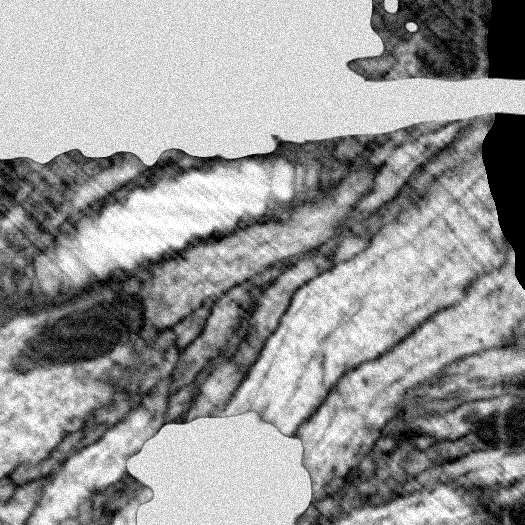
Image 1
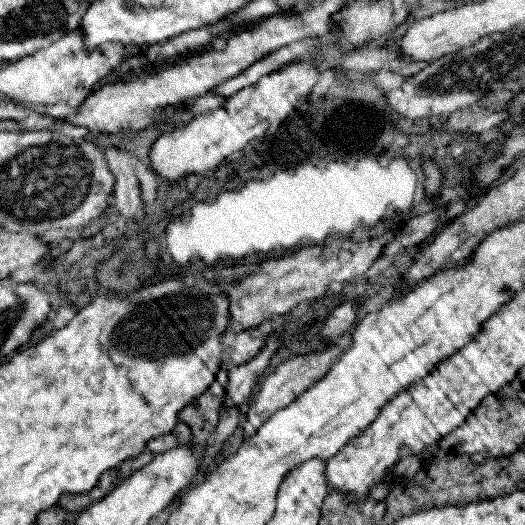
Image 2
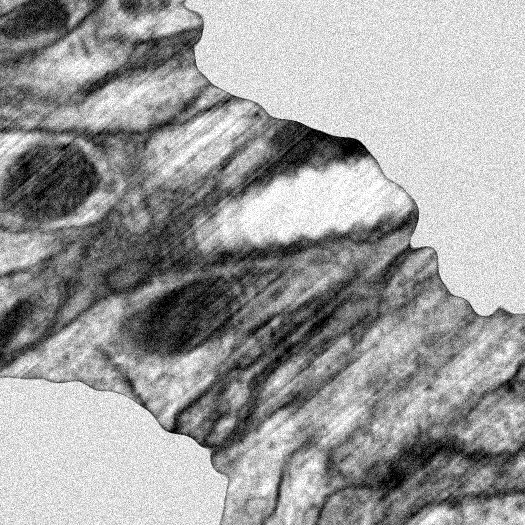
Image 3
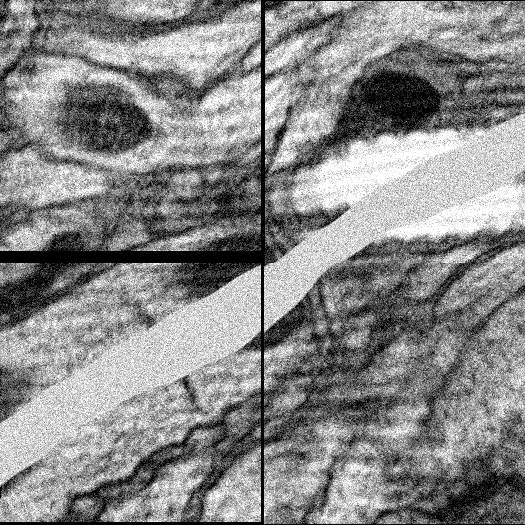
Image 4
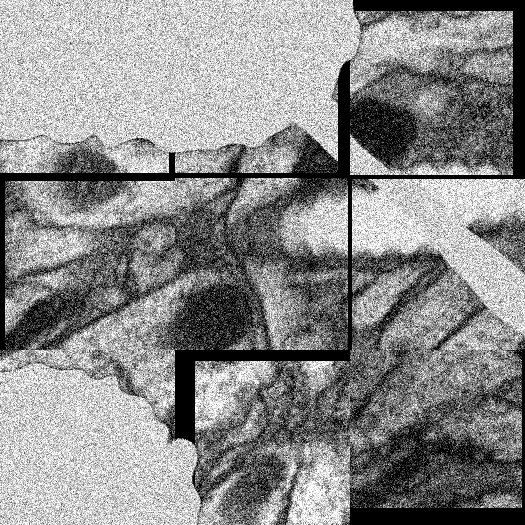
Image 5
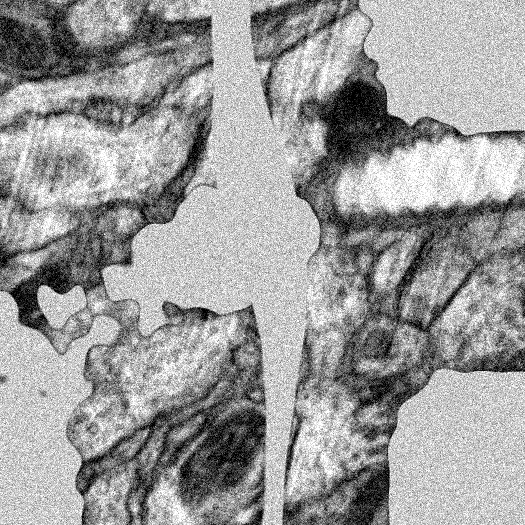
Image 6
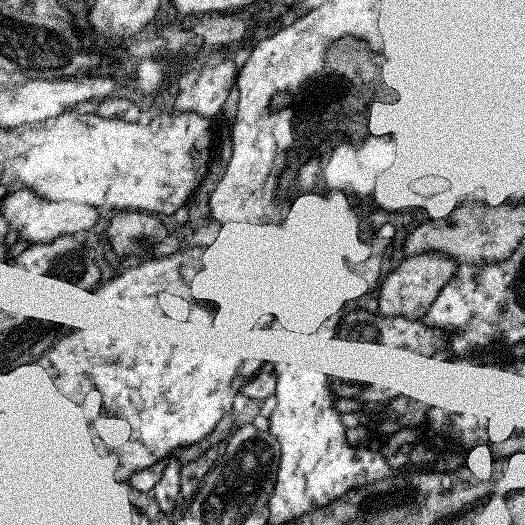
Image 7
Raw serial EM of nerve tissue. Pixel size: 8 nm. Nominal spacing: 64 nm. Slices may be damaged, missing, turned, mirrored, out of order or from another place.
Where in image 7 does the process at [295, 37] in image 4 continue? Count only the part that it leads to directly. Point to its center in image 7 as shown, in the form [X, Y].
[209, 93]

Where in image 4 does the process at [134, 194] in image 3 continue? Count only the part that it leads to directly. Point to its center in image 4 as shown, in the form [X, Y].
[187, 183]

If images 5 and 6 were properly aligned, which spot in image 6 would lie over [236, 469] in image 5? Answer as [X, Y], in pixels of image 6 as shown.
[204, 430]

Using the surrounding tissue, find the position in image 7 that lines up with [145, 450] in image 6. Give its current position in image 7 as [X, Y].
[164, 482]

